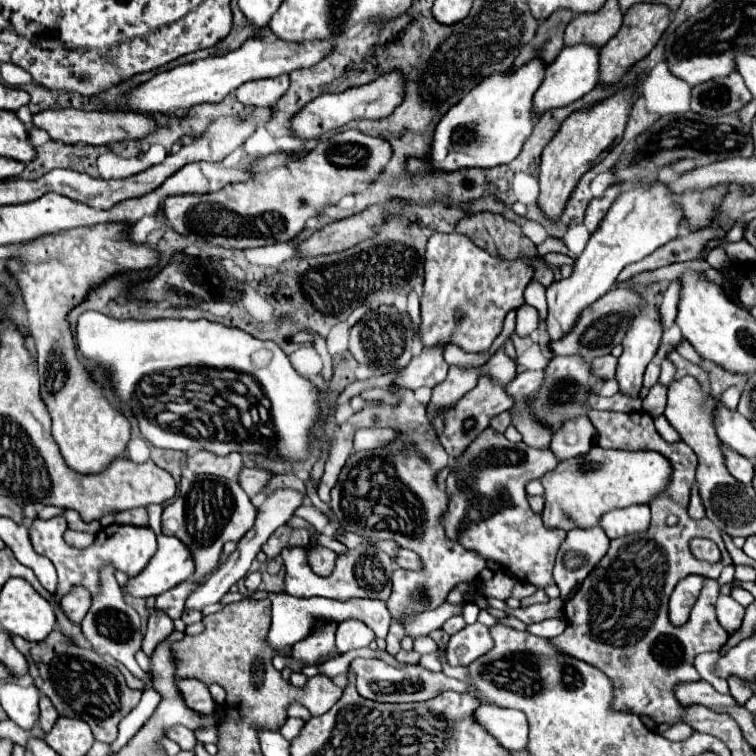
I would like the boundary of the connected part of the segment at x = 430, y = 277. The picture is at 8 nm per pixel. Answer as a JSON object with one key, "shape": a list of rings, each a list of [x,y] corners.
{"shape":[[[433,233],[427,241],[427,251],[425,251],[425,289],[421,297],[421,325],[417,333],[419,341],[423,343],[423,347],[453,343],[467,353],[489,351],[493,339],[503,329],[503,319],[507,311],[523,305],[523,291],[531,279],[533,279],[533,265],[529,257],[503,259],[487,253],[467,235]]]}

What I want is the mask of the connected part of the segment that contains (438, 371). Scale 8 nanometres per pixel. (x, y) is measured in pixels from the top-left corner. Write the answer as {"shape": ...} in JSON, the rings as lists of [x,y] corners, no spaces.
{"shape":[[[423,349],[419,357],[413,357],[411,363],[399,373],[393,385],[417,389],[417,387],[435,387],[447,377],[449,365],[443,361],[439,349]]]}

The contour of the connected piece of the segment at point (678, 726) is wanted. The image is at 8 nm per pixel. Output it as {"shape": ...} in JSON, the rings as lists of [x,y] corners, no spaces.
{"shape":[[[675,723],[671,725],[667,731],[663,731],[663,735],[667,739],[677,739],[677,741],[685,741],[689,739],[689,735],[693,735],[693,729],[687,723]]]}

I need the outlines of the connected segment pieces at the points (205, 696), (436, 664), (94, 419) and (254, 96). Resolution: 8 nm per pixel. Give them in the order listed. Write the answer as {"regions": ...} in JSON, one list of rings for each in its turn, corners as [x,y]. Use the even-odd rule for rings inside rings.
{"regions":[[[[179,679],[177,685],[179,685],[179,691],[181,691],[185,703],[191,709],[195,709],[195,711],[199,711],[203,715],[213,713],[215,701],[213,701],[213,697],[209,693],[209,687],[205,683],[195,681],[195,679]]],[[[438,649],[437,651],[431,653],[431,655],[423,655],[419,661],[419,664],[430,671],[441,671],[442,667],[440,663],[440,653],[441,650]]],[[[107,223],[47,235],[27,243],[27,247],[7,263],[21,285],[27,305],[29,333],[39,353],[41,399],[53,421],[53,439],[57,441],[65,463],[79,475],[105,471],[113,459],[125,453],[129,443],[129,421],[109,405],[101,389],[85,373],[85,365],[77,357],[73,335],[65,323],[67,311],[83,301],[87,291],[109,275],[155,265],[157,253],[145,245],[131,245],[123,239],[125,229],[127,225]],[[55,387],[59,389],[55,391]]],[[[279,75],[273,79],[257,79],[237,87],[235,97],[243,105],[251,107],[273,107],[289,89],[289,75]]]]}

